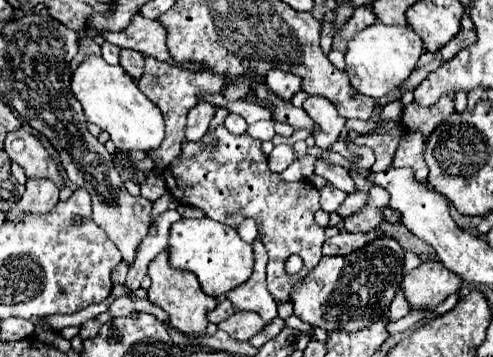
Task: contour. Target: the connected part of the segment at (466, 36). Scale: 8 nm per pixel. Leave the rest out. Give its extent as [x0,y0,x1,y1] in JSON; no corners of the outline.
[441,30,477,60]

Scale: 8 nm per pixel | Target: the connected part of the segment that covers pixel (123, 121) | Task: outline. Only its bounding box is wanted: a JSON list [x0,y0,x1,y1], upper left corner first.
[71,54,165,152]

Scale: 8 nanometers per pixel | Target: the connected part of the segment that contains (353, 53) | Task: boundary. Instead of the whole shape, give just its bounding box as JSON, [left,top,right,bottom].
[345,22,423,100]

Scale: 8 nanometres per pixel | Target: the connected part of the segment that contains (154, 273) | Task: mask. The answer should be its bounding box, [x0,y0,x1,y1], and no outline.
[147,250,217,334]

